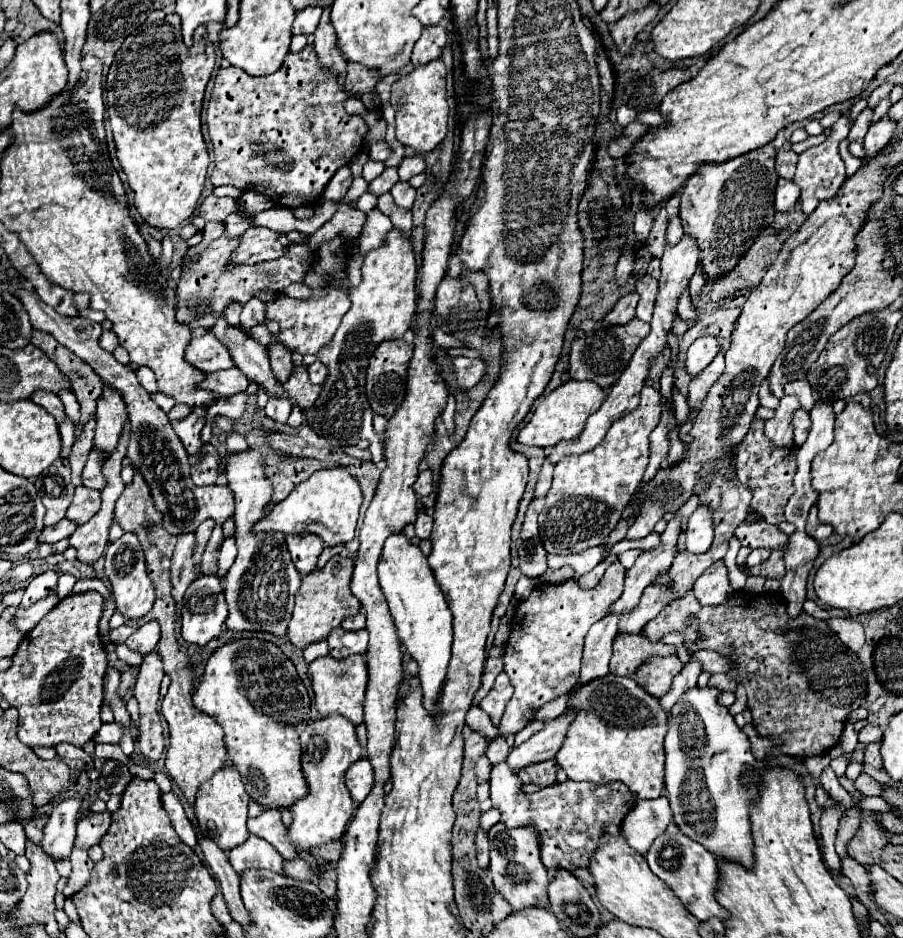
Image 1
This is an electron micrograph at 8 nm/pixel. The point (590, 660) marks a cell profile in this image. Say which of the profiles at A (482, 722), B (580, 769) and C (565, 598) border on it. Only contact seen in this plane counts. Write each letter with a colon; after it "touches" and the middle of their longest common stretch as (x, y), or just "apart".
A: apart
B: touches (593, 678)
C: touches (583, 646)

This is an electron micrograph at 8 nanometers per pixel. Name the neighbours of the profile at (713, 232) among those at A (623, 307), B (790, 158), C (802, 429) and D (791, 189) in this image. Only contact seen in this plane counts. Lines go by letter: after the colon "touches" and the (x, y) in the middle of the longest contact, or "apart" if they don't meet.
A: apart
B: touches (774, 165)
C: apart
D: touches (773, 195)

